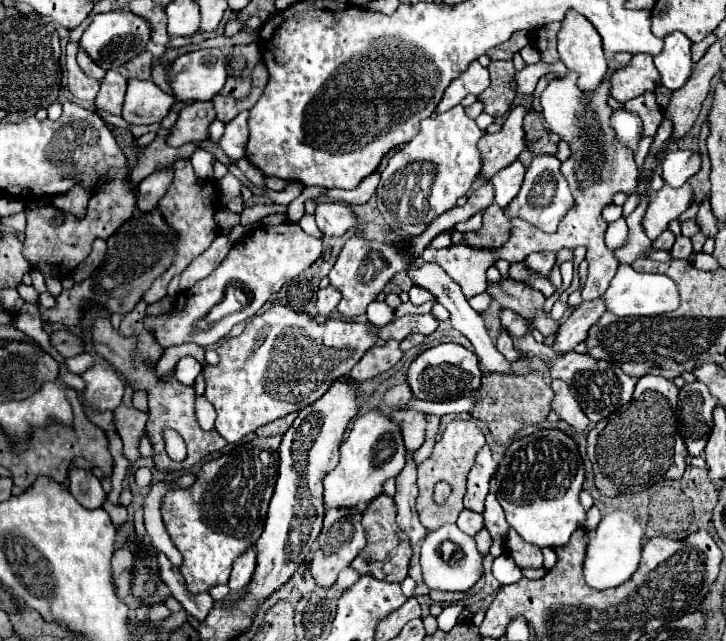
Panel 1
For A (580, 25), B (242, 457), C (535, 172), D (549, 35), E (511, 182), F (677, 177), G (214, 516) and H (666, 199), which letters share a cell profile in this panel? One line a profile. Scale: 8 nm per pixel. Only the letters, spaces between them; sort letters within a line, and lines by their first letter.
A
B G
C
D
E
F
H

